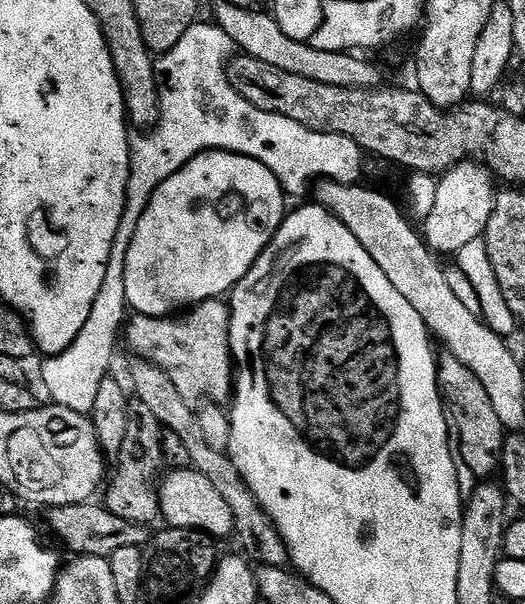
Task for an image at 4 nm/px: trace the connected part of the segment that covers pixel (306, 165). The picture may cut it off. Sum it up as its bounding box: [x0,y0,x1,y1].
[40,20,364,415]

